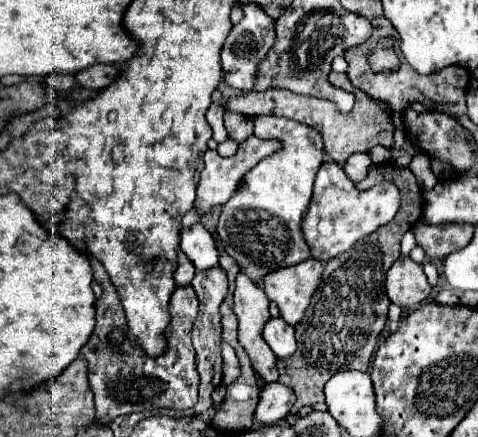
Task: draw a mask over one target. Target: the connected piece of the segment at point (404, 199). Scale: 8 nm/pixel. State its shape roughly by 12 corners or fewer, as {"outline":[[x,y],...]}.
{"outline":[[411,170],[357,182],[401,190],[393,222],[325,264],[279,382],[291,414],[341,366],[367,370],[385,328],[385,274],[423,214]]}

